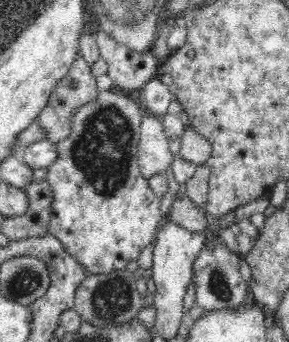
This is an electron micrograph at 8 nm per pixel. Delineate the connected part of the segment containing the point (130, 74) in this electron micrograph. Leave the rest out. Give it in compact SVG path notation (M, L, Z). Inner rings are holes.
M92 19L91 25L91 35L96 38L100 56L107 62L107 75L114 81L115 90L128 96L135 91L142 94L144 86L157 79L158 59L151 52L139 53L117 43Z

